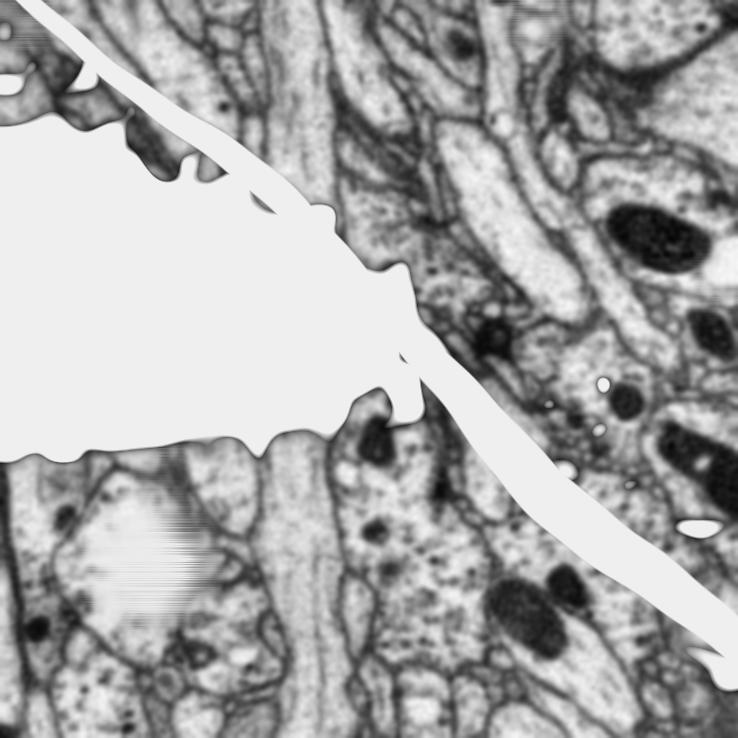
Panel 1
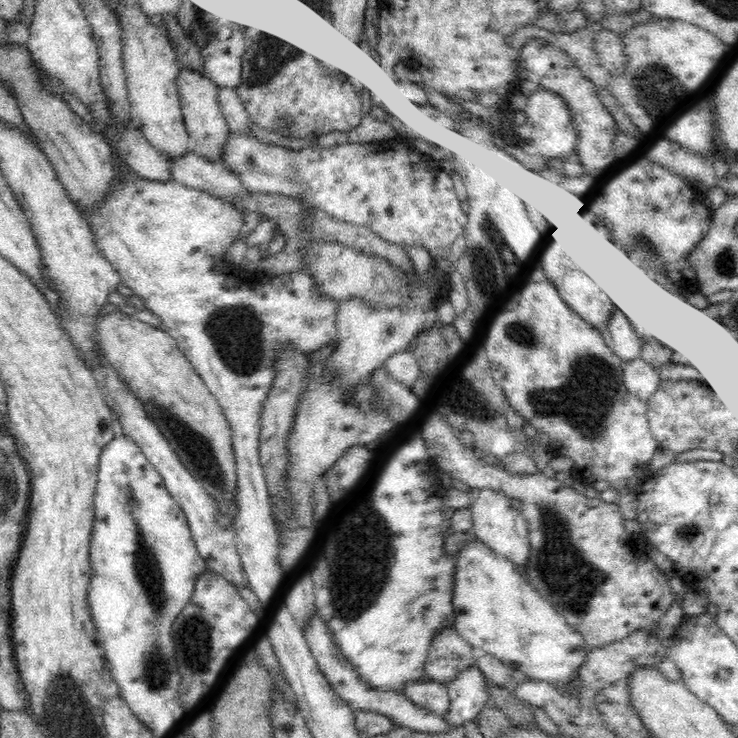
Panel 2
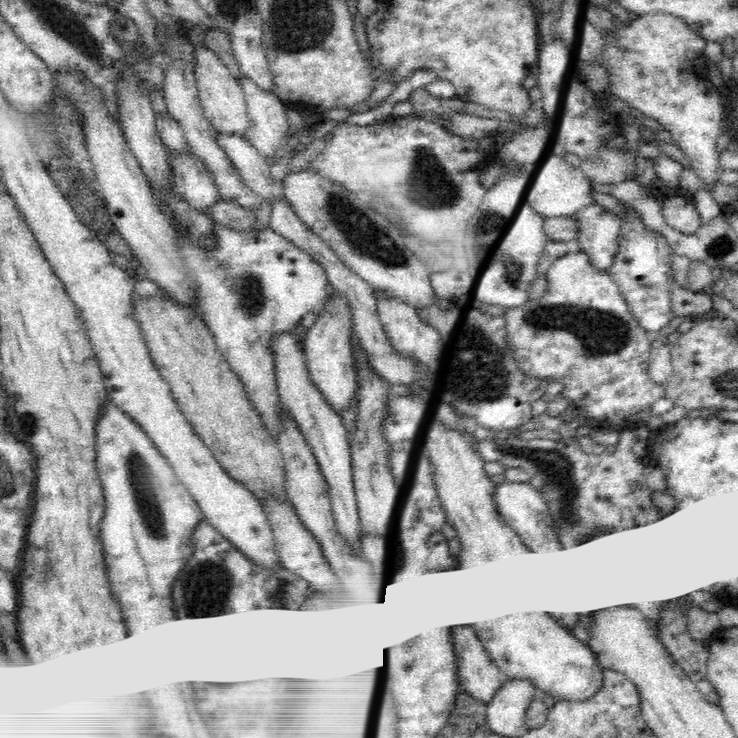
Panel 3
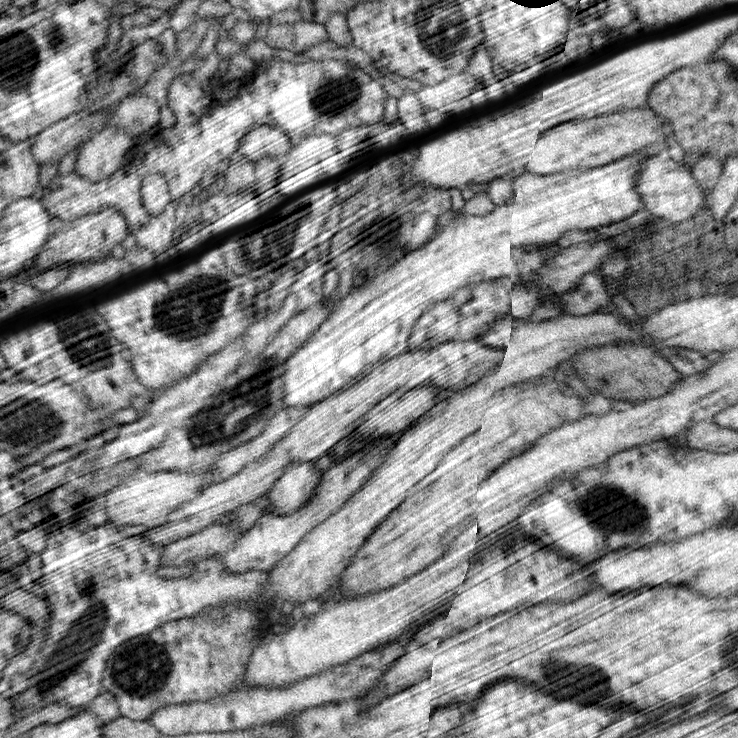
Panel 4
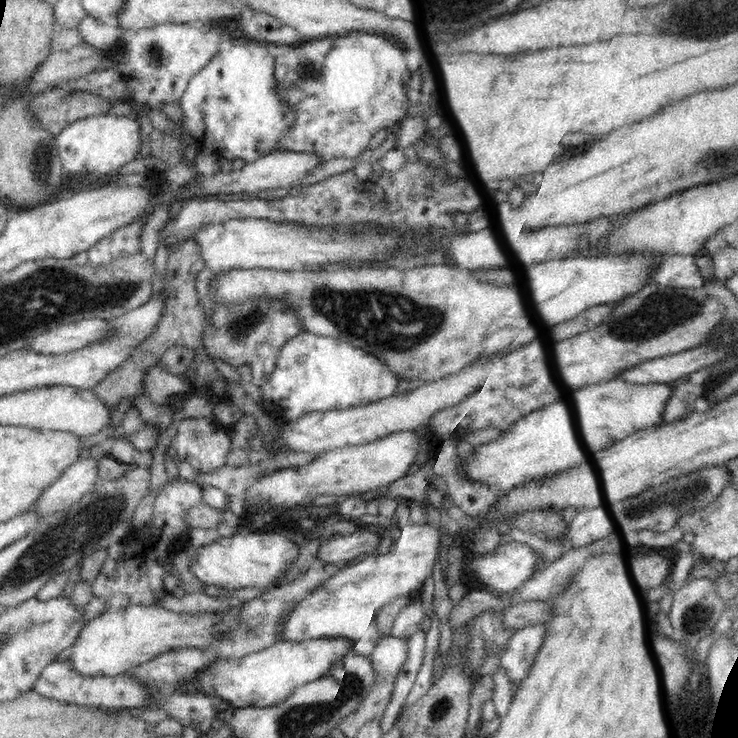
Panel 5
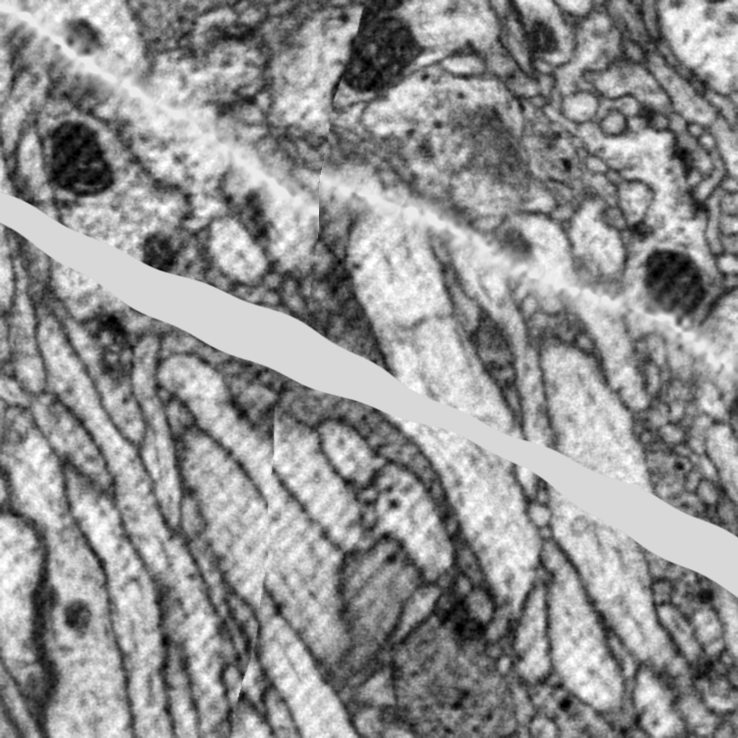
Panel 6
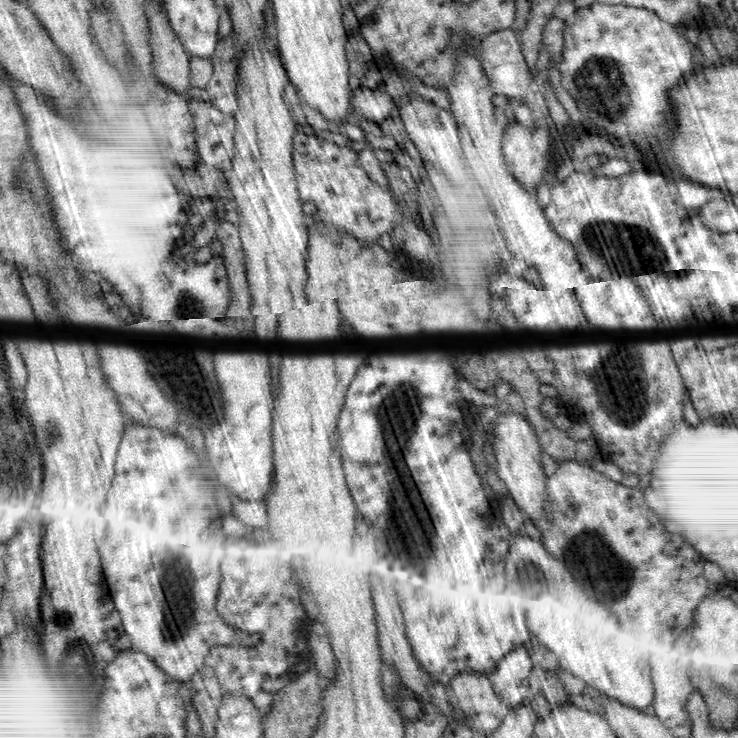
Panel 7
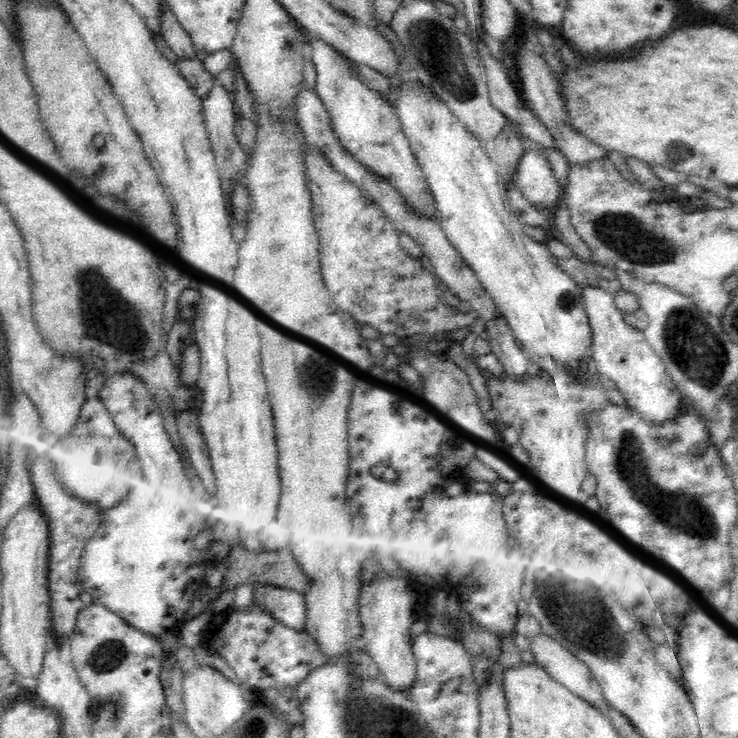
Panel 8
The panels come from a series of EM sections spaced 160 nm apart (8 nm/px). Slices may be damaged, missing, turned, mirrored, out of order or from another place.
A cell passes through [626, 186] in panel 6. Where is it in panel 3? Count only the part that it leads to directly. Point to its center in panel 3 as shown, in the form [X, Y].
[598, 229]

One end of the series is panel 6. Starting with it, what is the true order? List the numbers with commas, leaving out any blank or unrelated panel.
6, 4, 3, 2, 7, 1, 8, 5

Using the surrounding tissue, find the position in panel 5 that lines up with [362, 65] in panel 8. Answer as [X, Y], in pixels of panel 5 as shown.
[674, 422]

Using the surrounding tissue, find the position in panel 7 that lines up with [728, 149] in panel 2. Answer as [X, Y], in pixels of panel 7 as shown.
[713, 175]

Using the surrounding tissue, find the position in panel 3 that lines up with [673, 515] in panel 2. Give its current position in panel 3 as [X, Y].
[682, 459]

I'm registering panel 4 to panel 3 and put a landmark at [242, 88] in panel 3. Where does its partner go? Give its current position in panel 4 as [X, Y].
[102, 488]

